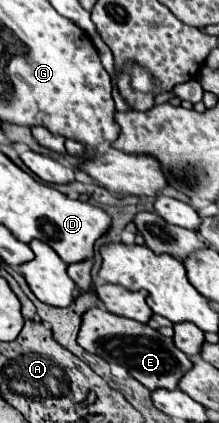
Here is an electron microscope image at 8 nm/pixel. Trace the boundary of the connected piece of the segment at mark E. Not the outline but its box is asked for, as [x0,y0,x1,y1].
[77,307,191,391]

